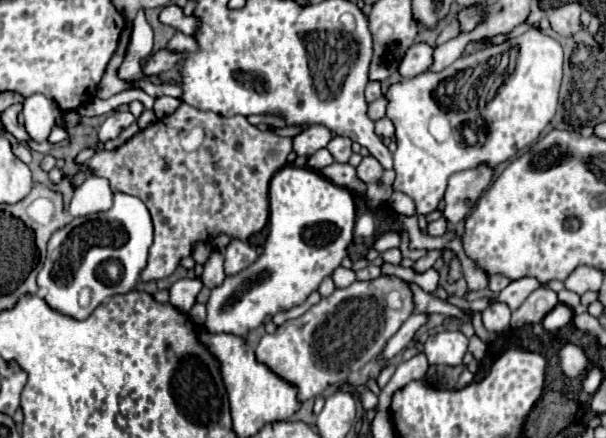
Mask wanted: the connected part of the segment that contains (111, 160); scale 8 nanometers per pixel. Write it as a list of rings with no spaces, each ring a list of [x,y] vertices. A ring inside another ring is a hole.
[[[182,103],[172,115],[158,119],[154,125],[138,131],[130,141],[114,151],[100,149],[92,159],[80,165],[70,185],[76,189],[88,177],[104,177],[112,191],[128,193],[144,201],[154,223],[154,245],[150,247],[148,267],[142,271],[142,281],[156,281],[176,271],[180,261],[192,253],[194,243],[206,243],[218,235],[246,241],[252,233],[258,233],[268,223],[268,185],[272,175],[286,165],[292,153],[292,139],[280,137],[270,131],[260,131],[250,125],[246,117],[220,117],[192,109]]]

